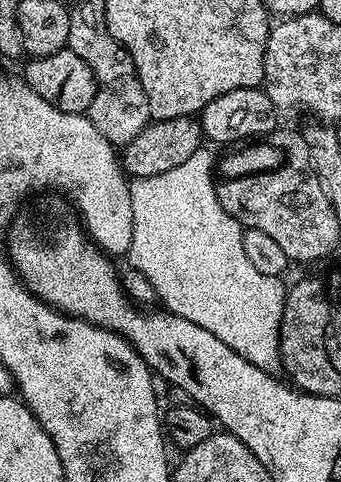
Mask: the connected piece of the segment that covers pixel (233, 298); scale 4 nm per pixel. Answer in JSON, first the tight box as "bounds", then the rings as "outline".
{"bounds":[127,146,287,370],"outline":[[[205,146],[195,150],[187,162],[175,166],[175,170],[167,170],[167,174],[138,176],[130,183],[135,234],[131,238],[127,260],[145,275],[146,282],[157,291],[168,311],[187,318],[187,322],[195,322],[195,326],[203,326],[203,330],[211,330],[219,342],[227,342],[227,346],[231,346],[235,354],[247,358],[247,362],[273,370],[281,358],[281,319],[287,288],[281,285],[278,277],[259,274],[247,258],[241,224],[223,210],[217,197],[217,184],[213,180],[215,156],[213,160],[208,150]]]}

